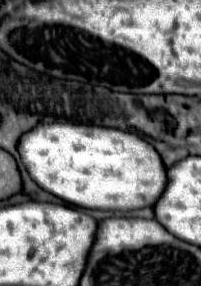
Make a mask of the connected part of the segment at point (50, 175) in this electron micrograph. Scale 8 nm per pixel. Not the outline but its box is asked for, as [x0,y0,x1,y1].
[20,124,166,212]

